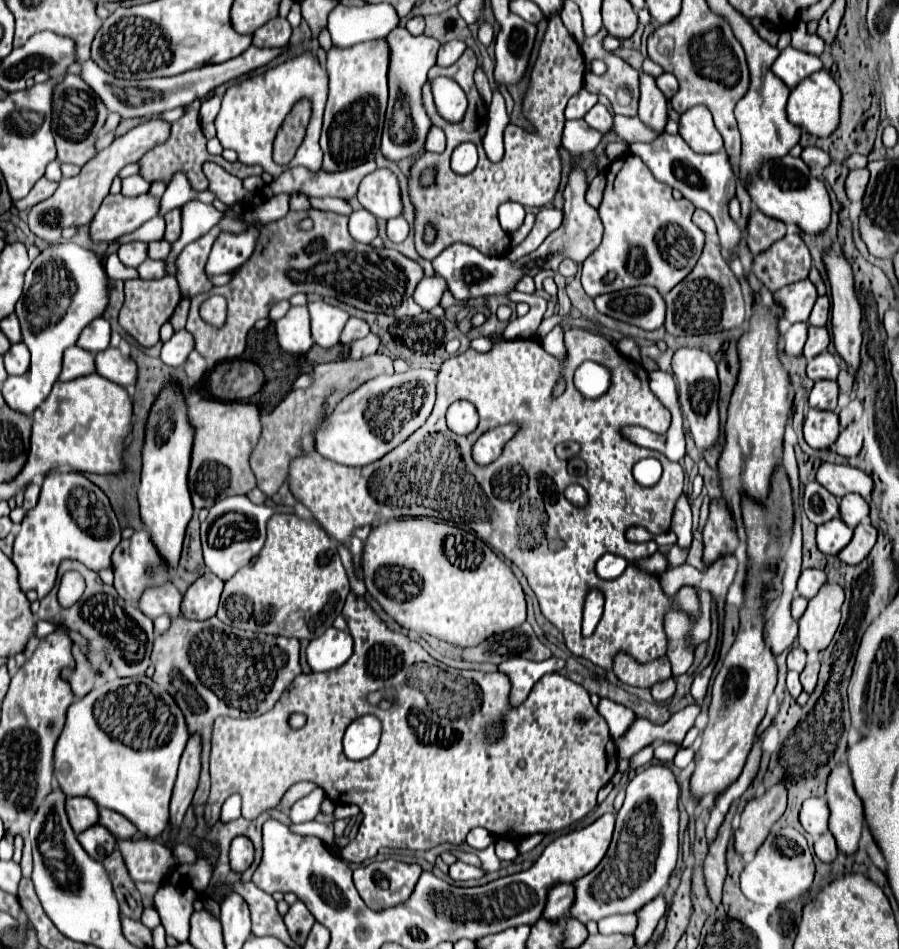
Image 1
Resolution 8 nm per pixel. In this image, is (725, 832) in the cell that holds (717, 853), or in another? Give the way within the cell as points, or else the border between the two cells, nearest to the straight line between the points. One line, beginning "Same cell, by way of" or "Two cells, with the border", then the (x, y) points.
Same cell, by way of (720, 843)

